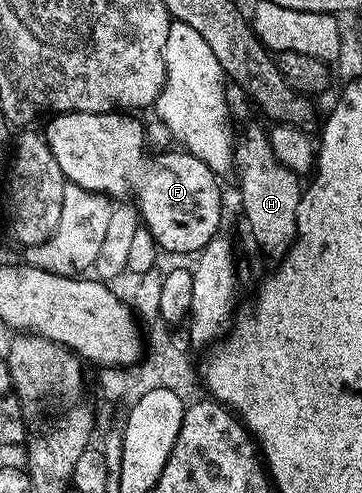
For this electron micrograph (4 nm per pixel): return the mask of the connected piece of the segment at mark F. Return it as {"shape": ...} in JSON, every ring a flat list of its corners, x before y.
{"shape":[[186,150,171,151,156,151,152,160,140,166,139,176,143,179,143,185,139,188,137,207,146,231,162,251,198,254,220,231,219,223,223,220,223,192,219,189,221,180,199,157]]}

